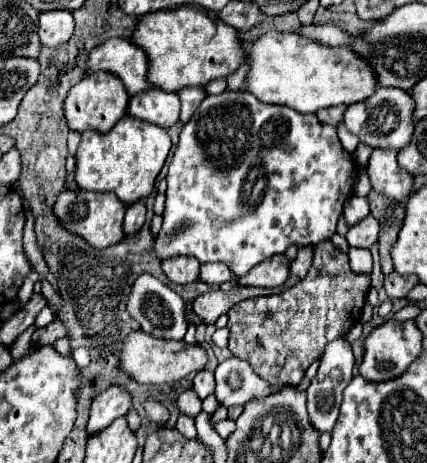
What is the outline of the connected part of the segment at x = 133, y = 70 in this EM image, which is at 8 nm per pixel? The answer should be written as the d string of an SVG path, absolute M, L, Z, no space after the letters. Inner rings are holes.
M109 38L103 44L95 46L85 60L85 74L109 72L117 76L129 96L139 94L141 90L151 88L147 78L147 58L143 50L133 46L133 42L123 38Z

